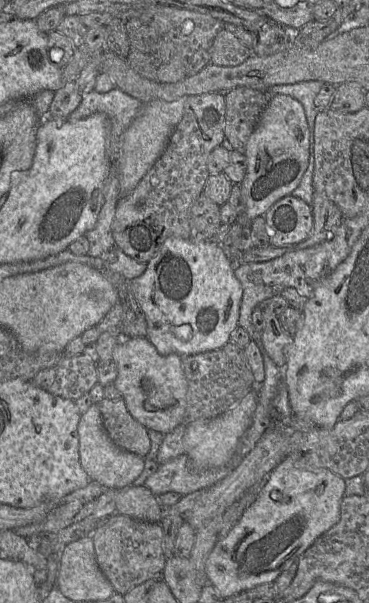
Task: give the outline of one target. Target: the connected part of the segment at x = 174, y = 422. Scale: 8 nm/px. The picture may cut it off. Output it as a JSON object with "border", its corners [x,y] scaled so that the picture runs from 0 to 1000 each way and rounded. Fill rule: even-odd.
{"border":[[[339,559],[306,582],[320,622],[306,638],[325,648],[350,685],[401,713],[444,721],[496,701],[509,633],[491,590],[480,585],[436,589],[398,559]]]}

